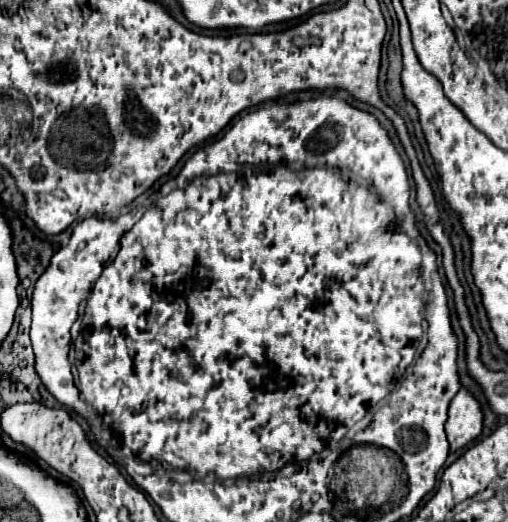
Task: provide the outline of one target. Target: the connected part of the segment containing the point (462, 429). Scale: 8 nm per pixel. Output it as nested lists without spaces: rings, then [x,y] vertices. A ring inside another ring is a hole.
[[[460,389],[460,393],[450,403],[448,421],[444,429],[450,443],[450,453],[462,449],[464,445],[468,445],[480,435],[482,411],[480,411],[478,401],[466,389]]]

